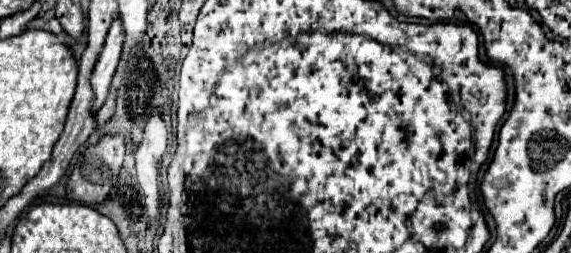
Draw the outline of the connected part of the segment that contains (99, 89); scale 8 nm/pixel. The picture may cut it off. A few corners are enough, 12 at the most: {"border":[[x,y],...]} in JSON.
{"border":[[121,18],[111,22],[91,78],[93,114],[101,108],[121,58]]}

